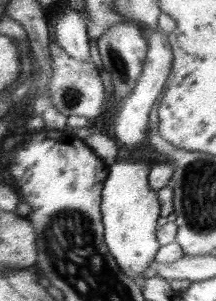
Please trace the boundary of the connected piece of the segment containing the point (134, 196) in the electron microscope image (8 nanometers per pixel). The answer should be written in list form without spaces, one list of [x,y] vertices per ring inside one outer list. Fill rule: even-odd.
[[[125,160],[125,162],[115,162],[109,166],[107,180],[101,189],[101,215],[104,227],[104,241],[109,252],[115,257],[115,262],[125,275],[141,283],[145,279],[143,272],[155,260],[157,249],[160,244],[156,236],[157,220],[160,216],[160,204],[156,190],[151,188],[148,181],[150,166],[141,160]]]

